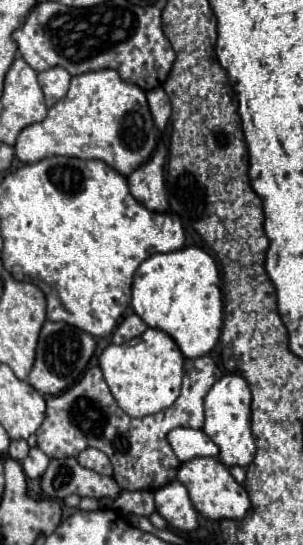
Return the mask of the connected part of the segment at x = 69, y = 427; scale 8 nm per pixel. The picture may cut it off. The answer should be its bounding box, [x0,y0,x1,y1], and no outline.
[35,356,223,490]

